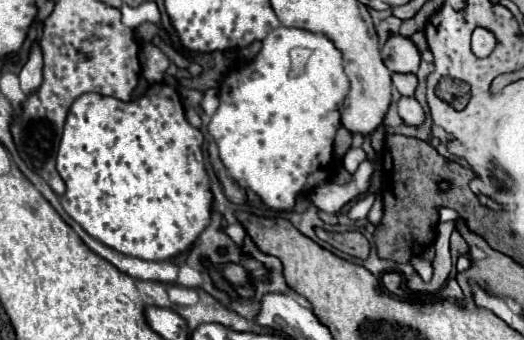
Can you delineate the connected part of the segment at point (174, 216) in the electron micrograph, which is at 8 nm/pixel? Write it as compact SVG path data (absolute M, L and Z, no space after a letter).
M154 84L142 98L128 104L102 94L76 98L66 118L56 168L66 186L60 202L68 216L92 238L126 256L142 260L174 258L194 244L212 216L212 190L204 170L202 132L186 122L180 94L168 84Z

